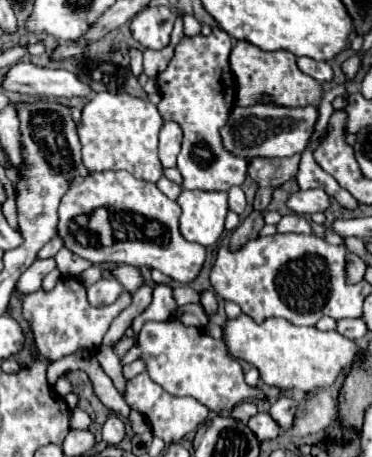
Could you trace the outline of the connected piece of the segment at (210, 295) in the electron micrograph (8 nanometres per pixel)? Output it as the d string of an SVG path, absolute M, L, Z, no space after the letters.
M208 290L202 291L200 301L207 316L210 316L216 312L218 303L214 292Z

